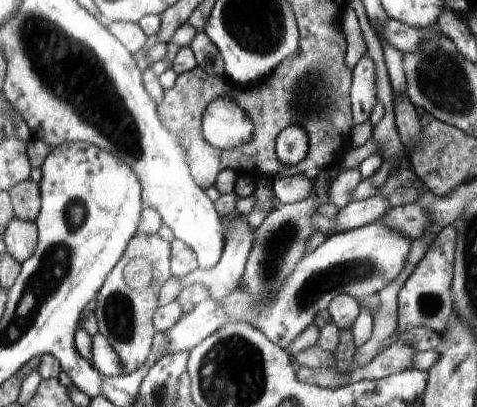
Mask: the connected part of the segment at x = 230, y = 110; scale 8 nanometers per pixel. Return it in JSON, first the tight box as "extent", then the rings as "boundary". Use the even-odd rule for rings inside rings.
{"extent":[202,95,255,151],"boundary":[[[227,95],[212,100],[202,114],[203,140],[222,151],[247,144],[255,130],[249,115]]]}

